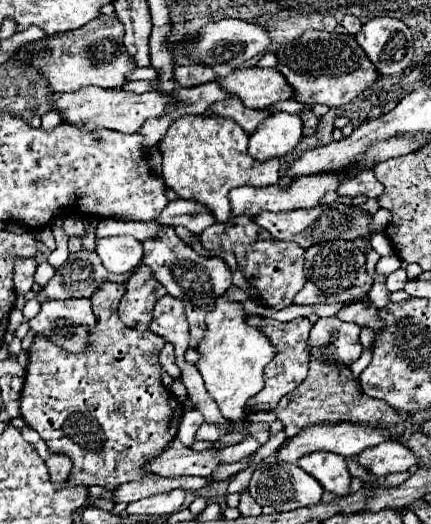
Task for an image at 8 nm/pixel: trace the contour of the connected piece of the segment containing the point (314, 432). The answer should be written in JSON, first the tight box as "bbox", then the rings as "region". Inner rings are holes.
{"bbox":[275,421,389,463],"region":[[[345,421],[337,423],[337,425],[315,425],[313,429],[301,429],[301,433],[291,437],[289,443],[275,453],[275,457],[279,461],[287,461],[287,463],[293,463],[293,461],[297,461],[309,453],[315,453],[315,451],[331,451],[331,453],[339,453],[339,455],[347,457],[347,455],[361,453],[367,447],[379,445],[385,439],[389,439],[389,429],[381,429],[381,427],[371,429],[365,425],[349,425]]]}

